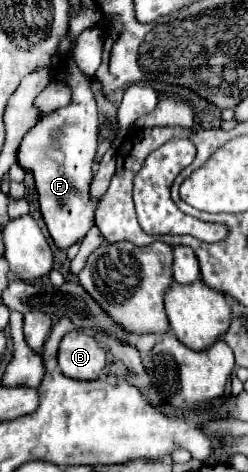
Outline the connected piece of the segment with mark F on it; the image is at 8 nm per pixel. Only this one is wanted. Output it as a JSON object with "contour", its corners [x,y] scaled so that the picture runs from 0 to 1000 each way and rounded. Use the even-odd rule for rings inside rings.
{"contour":[[[290,125],[258,129],[258,138],[226,146],[218,167],[266,176],[290,189],[290,214],[250,231],[169,244],[145,265],[97,286],[65,333],[73,350],[137,371],[161,447],[226,523],[274,528],[379,477],[379,443],[395,430],[363,426],[355,400],[379,375],[371,350],[387,337],[403,256],[387,210],[363,184],[371,167],[339,159]]]}

